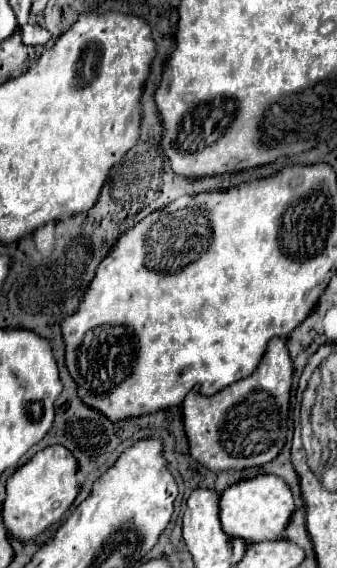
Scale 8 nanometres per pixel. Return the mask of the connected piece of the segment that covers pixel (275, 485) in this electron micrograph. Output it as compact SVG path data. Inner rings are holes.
M257 475L255 479L239 481L229 489L225 489L219 497L219 521L223 531L229 537L243 539L245 543L281 539L291 513L293 513L293 495L287 483L275 475Z

